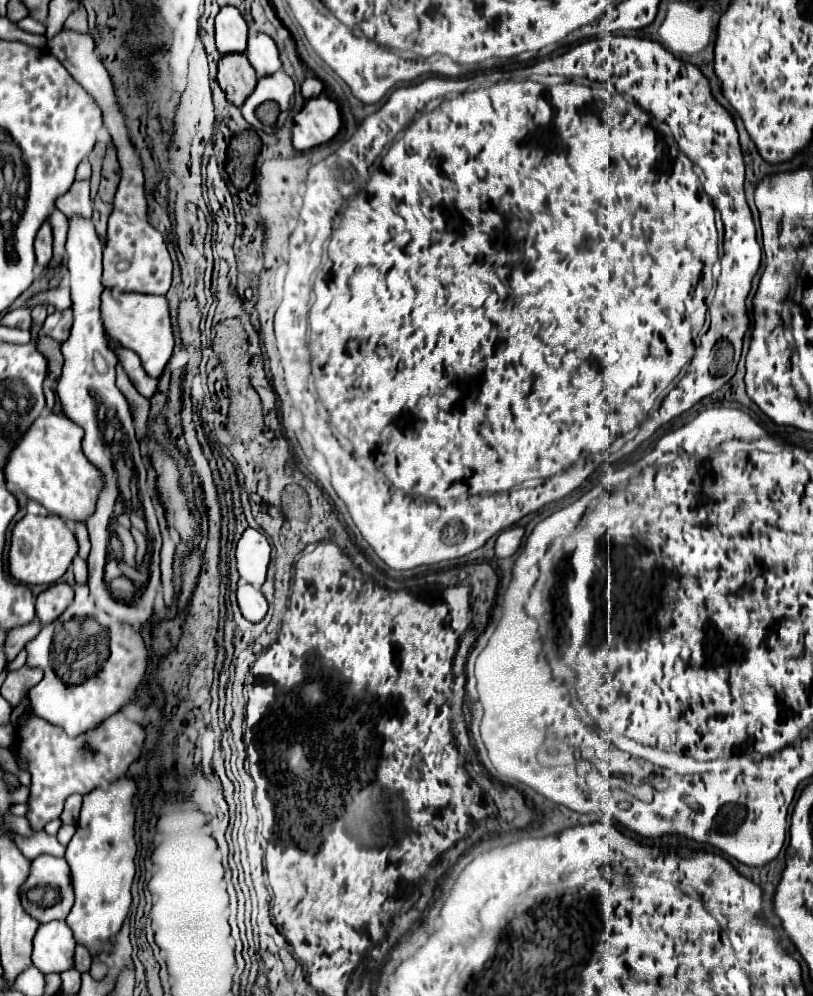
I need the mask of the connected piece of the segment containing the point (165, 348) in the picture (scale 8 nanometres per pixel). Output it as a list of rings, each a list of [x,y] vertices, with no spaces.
[[[104,289],[102,293],[102,319],[104,329],[120,341],[122,347],[132,349],[140,359],[146,373],[154,379],[162,377],[162,371],[170,363],[174,353],[174,327],[168,309],[168,299],[160,295],[140,295],[140,293],[116,293]]]

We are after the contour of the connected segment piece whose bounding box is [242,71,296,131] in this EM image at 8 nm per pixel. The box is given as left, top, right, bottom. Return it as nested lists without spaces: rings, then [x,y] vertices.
[[[278,71],[278,73],[268,75],[268,77],[260,77],[254,93],[242,105],[244,119],[248,123],[252,123],[256,129],[266,131],[266,125],[262,125],[256,119],[254,111],[256,111],[256,107],[260,103],[272,99],[272,101],[276,101],[280,105],[280,121],[284,121],[290,115],[290,105],[292,105],[292,99],[294,99],[294,91],[296,91],[296,85],[294,85],[292,77],[288,77],[284,71]]]

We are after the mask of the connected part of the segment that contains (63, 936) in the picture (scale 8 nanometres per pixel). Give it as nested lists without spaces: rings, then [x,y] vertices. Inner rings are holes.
[[[66,921],[40,925],[34,937],[32,963],[42,973],[64,973],[74,967],[76,939]]]

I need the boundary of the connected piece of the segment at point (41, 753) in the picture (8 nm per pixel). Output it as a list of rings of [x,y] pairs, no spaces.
[[[116,713],[106,719],[98,729],[80,735],[76,739],[68,737],[64,729],[50,725],[40,717],[32,717],[28,725],[18,729],[18,749],[22,757],[28,759],[28,769],[32,775],[30,799],[28,799],[28,821],[34,831],[42,831],[52,819],[60,819],[60,809],[72,793],[90,793],[96,787],[106,787],[118,777],[126,775],[128,767],[140,757],[144,747],[146,731],[142,725],[126,719],[124,713]]]

